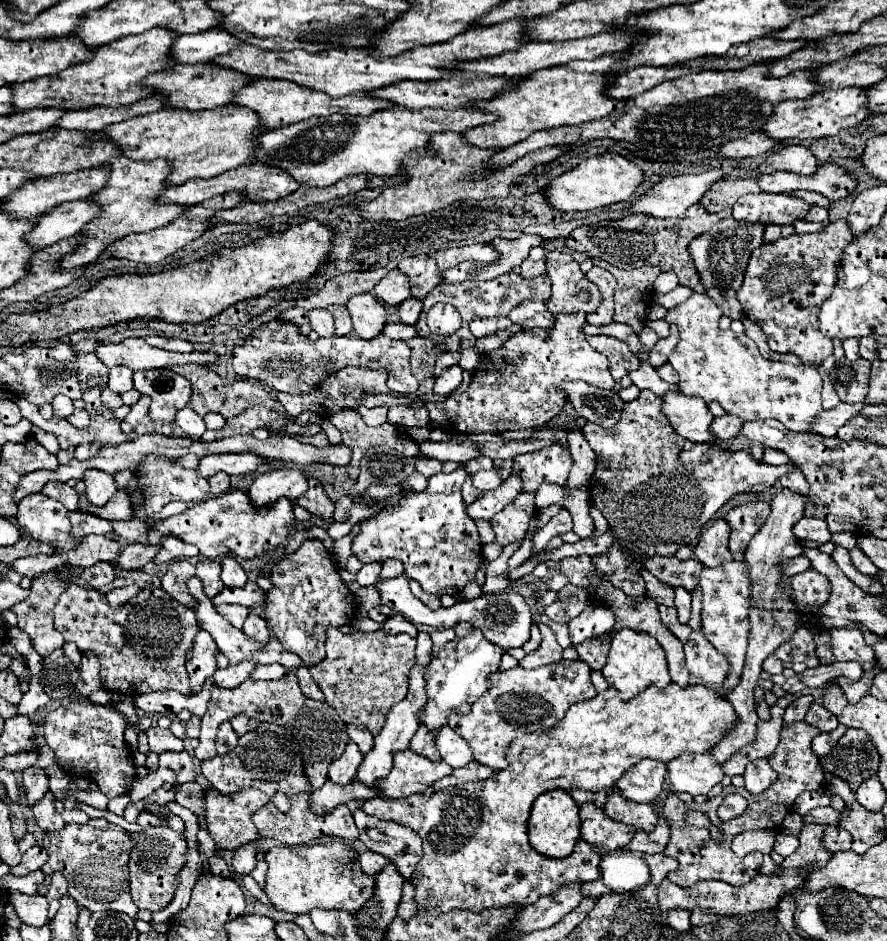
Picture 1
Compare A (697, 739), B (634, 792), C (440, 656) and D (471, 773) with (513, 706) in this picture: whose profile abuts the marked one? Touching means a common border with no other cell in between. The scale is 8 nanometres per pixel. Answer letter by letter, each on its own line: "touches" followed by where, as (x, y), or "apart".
A: touches (542, 728)
B: apart
C: touches (475, 700)
D: touches (485, 765)

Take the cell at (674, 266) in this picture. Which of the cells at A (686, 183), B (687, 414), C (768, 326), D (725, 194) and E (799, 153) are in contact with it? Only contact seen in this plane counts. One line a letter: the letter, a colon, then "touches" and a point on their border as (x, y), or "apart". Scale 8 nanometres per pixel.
A: touches (665, 217)
B: apart
C: apart
D: touches (713, 212)
E: apart

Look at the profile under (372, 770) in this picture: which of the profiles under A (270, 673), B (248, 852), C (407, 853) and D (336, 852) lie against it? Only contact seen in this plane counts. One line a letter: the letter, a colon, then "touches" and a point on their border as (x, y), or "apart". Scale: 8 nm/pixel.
A: apart
B: apart
C: apart
D: apart

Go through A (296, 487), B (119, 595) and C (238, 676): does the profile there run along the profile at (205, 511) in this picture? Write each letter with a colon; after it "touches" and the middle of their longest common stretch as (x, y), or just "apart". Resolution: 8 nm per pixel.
A: touches (271, 504)
B: apart
C: apart

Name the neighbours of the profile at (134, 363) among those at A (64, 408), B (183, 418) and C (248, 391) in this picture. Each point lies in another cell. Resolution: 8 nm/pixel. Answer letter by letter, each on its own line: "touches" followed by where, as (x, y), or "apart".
A: apart
B: apart
C: touches (191, 362)

